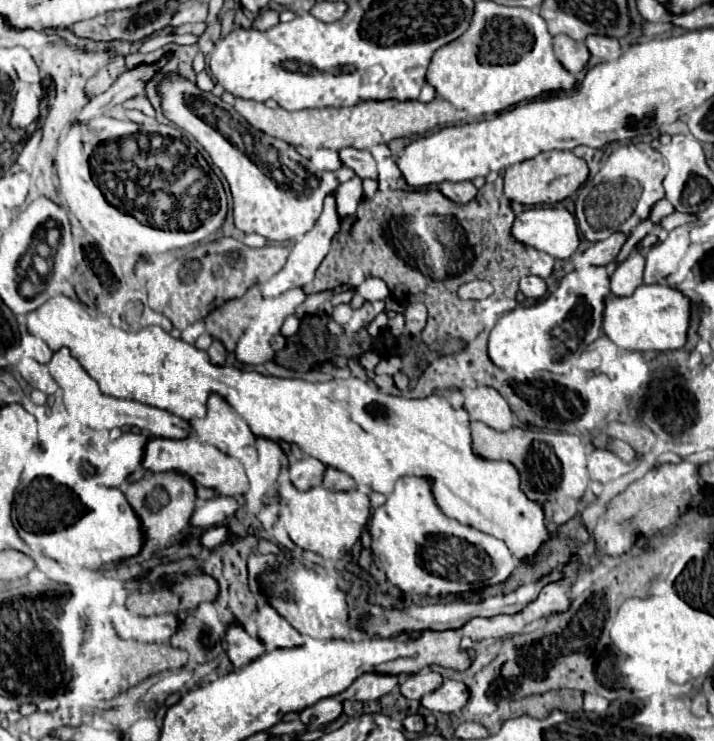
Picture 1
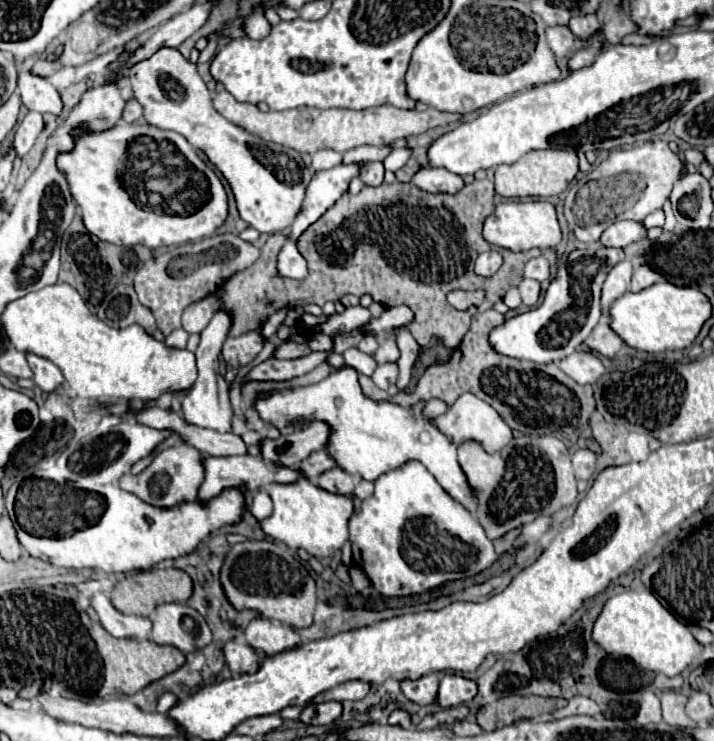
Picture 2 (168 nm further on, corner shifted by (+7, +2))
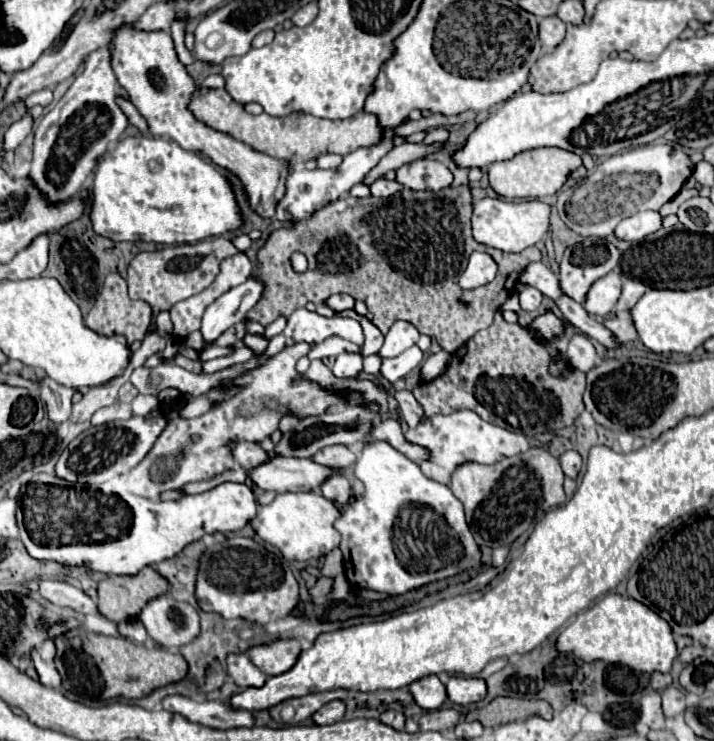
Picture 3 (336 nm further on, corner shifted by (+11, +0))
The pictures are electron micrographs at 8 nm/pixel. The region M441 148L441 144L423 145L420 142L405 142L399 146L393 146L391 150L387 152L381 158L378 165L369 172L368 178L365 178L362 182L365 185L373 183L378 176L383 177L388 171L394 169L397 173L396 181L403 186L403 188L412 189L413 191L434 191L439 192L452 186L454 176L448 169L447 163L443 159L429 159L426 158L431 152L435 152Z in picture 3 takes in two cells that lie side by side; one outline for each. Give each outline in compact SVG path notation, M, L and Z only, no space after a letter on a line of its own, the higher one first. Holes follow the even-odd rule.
M405 142L399 146L393 146L391 150L387 152L381 158L378 165L369 172L368 178L365 178L362 182L365 185L373 183L375 179L378 179L378 176L383 177L388 171L394 169L400 169L401 166L416 161L416 159L422 159L426 157L431 152L435 152L441 148L441 144L433 145L423 145L420 142Z
M416 159L396 171L396 181L413 191L439 192L452 186L454 176L443 159Z

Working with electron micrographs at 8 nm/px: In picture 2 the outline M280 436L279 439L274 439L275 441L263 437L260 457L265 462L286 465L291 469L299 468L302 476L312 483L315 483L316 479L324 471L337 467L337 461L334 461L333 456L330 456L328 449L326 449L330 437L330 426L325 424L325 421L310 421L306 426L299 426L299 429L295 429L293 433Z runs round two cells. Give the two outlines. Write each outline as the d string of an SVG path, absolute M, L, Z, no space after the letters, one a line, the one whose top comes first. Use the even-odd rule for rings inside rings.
M310 421L306 426L299 426L289 435L280 435L279 439L263 437L260 457L265 462L274 462L298 469L305 458L314 451L326 448L330 437L330 426L325 421Z
M326 448L314 451L309 458L305 458L305 461L301 462L301 466L298 466L302 476L312 483L316 482L321 473L333 469L333 467L337 467L337 461L334 461L333 456L330 456Z

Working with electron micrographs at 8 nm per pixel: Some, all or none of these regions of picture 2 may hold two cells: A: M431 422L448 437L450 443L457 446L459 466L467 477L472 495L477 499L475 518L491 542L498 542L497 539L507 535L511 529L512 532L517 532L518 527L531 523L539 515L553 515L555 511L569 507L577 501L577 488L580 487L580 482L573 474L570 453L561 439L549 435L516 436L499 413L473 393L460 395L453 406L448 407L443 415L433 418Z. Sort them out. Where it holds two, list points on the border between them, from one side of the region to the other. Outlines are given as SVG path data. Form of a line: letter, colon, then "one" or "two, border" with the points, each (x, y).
A: two, border (515, 435), (499, 450), (491, 453), (488, 453), (474, 440), (464, 441), (457, 448)

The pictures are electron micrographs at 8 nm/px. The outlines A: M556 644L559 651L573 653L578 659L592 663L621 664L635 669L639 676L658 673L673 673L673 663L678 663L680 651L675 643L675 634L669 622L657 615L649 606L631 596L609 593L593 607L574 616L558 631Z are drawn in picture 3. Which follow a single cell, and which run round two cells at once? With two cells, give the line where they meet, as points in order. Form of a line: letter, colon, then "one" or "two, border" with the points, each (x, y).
A: one

